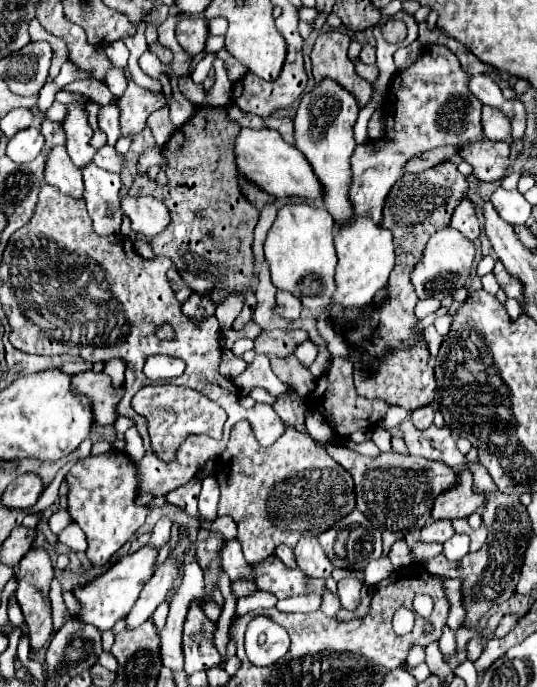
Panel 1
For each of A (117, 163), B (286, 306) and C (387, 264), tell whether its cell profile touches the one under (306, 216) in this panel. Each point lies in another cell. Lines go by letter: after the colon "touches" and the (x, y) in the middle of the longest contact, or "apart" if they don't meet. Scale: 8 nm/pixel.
A: apart
B: touches (293, 296)
C: touches (335, 265)

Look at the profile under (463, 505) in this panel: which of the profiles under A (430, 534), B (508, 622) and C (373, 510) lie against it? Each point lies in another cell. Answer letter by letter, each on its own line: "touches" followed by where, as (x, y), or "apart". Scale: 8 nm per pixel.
A: touches (441, 519)
B: apart
C: touches (444, 492)

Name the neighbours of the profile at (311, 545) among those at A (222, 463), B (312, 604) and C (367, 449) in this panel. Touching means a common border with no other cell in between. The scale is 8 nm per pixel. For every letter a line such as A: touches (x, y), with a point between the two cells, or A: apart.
A: touches (302, 538)
B: apart
C: apart

